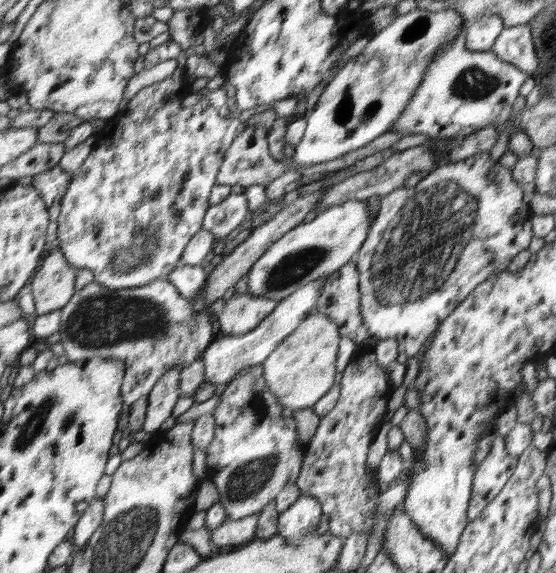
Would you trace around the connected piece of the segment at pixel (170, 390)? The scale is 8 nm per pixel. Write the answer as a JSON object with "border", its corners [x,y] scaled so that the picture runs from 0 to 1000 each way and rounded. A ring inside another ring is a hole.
{"border":[[[313,640],[275,674],[273,684],[266,688],[264,717],[255,750],[263,757],[279,761],[288,752],[288,743],[306,729],[313,705],[320,702],[322,689],[322,660],[326,646]]]}

